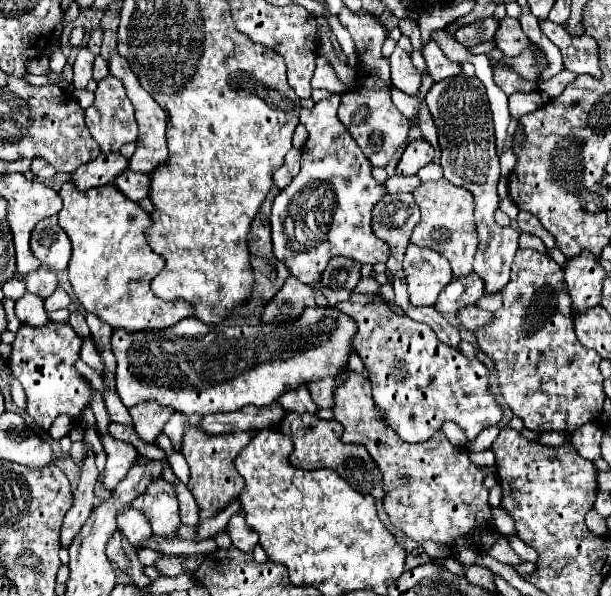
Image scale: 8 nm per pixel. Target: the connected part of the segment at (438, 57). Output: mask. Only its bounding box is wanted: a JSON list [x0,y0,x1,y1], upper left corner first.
[422,41,460,81]

